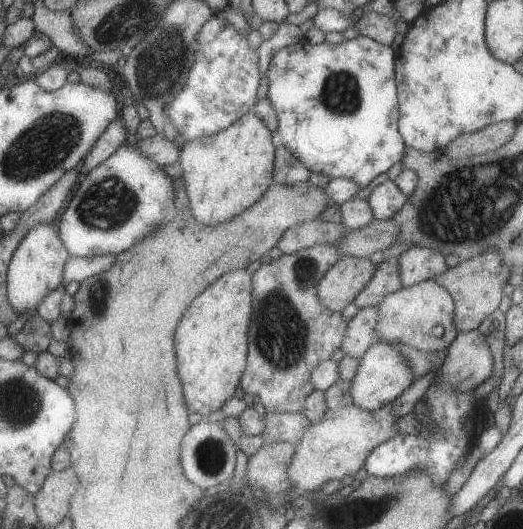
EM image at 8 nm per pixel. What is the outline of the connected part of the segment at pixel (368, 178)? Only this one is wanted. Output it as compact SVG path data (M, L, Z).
M362 34L341 43L311 44L304 39L276 54L268 76L268 96L278 111L285 145L308 170L332 179L354 180L364 194L385 176L388 168L404 158L407 146L398 128L400 114L394 62L396 54L390 46Z

